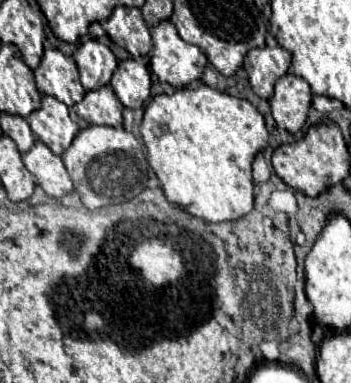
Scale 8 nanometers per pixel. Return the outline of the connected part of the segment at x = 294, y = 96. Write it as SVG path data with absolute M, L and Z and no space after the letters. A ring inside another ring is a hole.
M292 73L280 77L274 85L274 95L270 97L272 115L280 129L296 133L306 121L306 107L310 109L312 91L310 85Z

